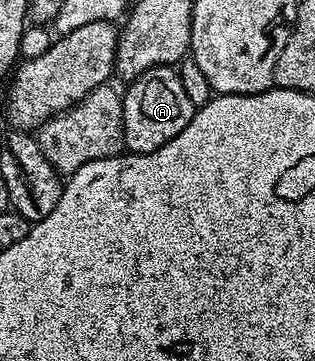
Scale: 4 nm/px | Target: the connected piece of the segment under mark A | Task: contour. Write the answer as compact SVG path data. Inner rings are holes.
M170 66L149 68L135 80L129 81L122 92L122 109L124 110L125 151L130 154L151 152L164 146L176 134L186 130L194 123L194 104L188 102L184 86L180 86L177 71Z

